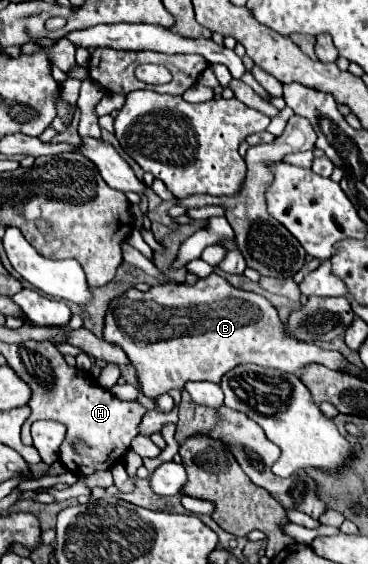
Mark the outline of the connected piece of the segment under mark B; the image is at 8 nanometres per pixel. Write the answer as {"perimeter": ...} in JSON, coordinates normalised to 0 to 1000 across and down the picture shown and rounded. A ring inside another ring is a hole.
{"perimeter":[[[587,484],[538,495],[527,505],[418,505],[397,520],[353,512],[304,534],[288,555],[283,601],[337,619],[370,651],[380,693],[408,707],[467,690],[500,693],[511,676],[598,679],[603,665],[658,644],[777,661],[815,661],[842,644],[870,644],[908,658],[924,651],[924,637],[951,644],[918,622],[886,622],[783,594],[750,544],[723,527],[641,512]],[[435,583],[489,583],[489,598],[446,598]]]}

